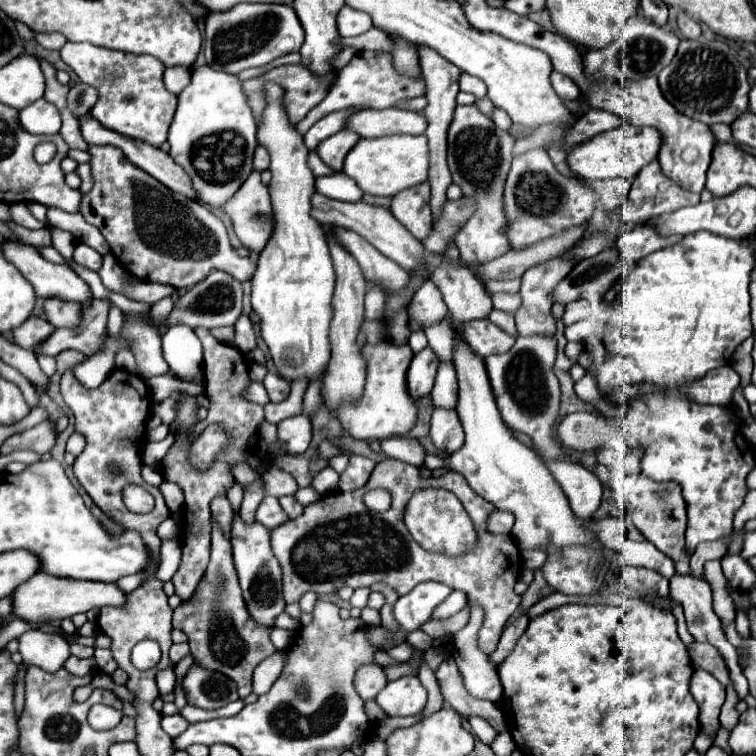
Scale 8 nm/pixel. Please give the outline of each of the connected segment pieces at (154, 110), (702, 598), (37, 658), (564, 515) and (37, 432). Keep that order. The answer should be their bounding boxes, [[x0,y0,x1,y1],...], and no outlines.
[[61,43,177,147],[669,575,747,699],[17,629,71,671],[424,337,603,555],[1,421,57,455]]

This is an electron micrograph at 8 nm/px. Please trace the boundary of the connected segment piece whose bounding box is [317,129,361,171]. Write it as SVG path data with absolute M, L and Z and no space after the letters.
M341 129L339 133L327 137L325 141L319 143L317 153L319 157L335 171L343 169L343 161L347 157L347 153L353 149L353 145L359 141L361 137L357 133L353 133L351 129Z

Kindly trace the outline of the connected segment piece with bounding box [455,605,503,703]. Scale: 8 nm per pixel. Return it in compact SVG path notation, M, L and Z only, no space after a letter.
M473 605L469 623L455 635L455 663L463 675L465 689L475 699L497 703L503 695L497 669L487 661L487 655L477 647L477 629L481 627L483 611Z

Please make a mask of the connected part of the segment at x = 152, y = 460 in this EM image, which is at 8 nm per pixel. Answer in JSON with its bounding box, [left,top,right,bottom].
[141,432,175,465]

